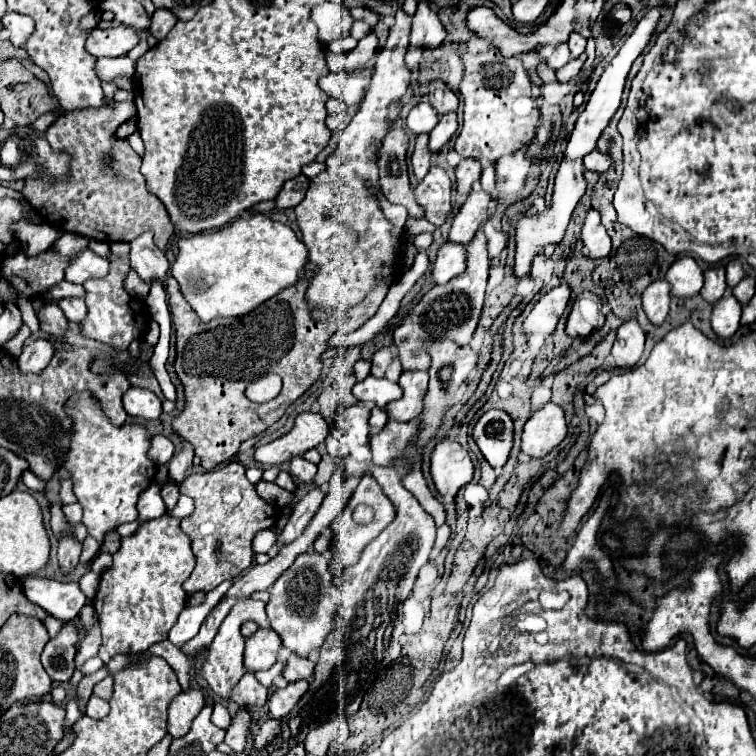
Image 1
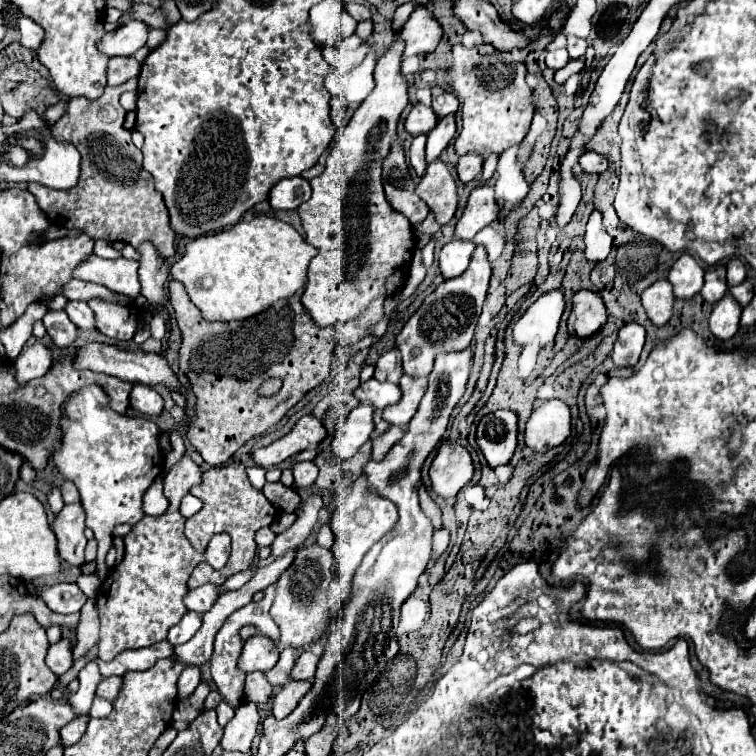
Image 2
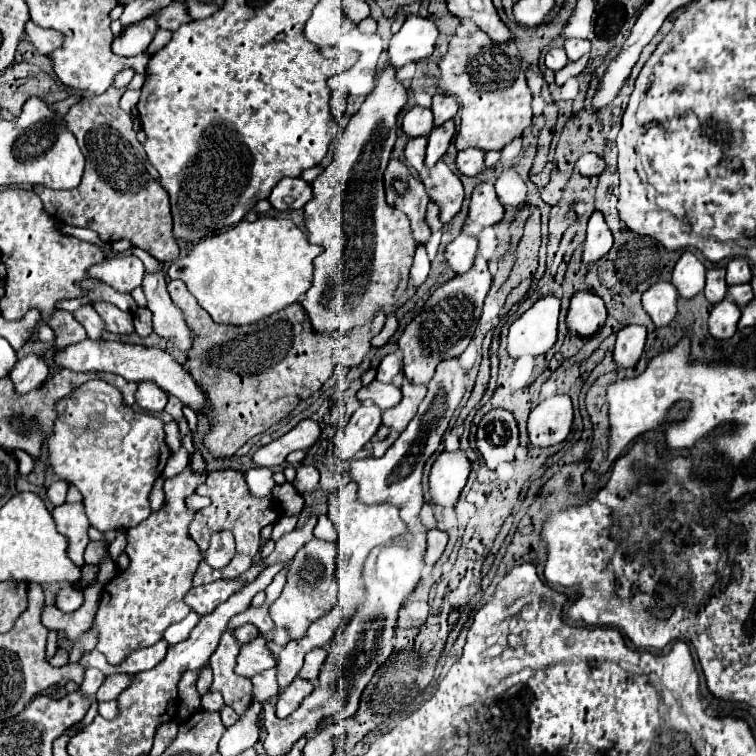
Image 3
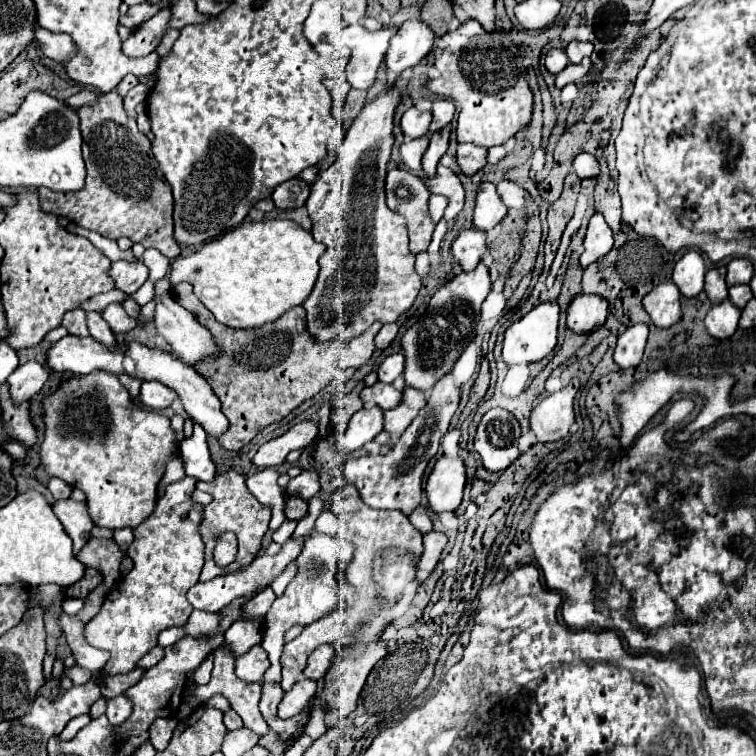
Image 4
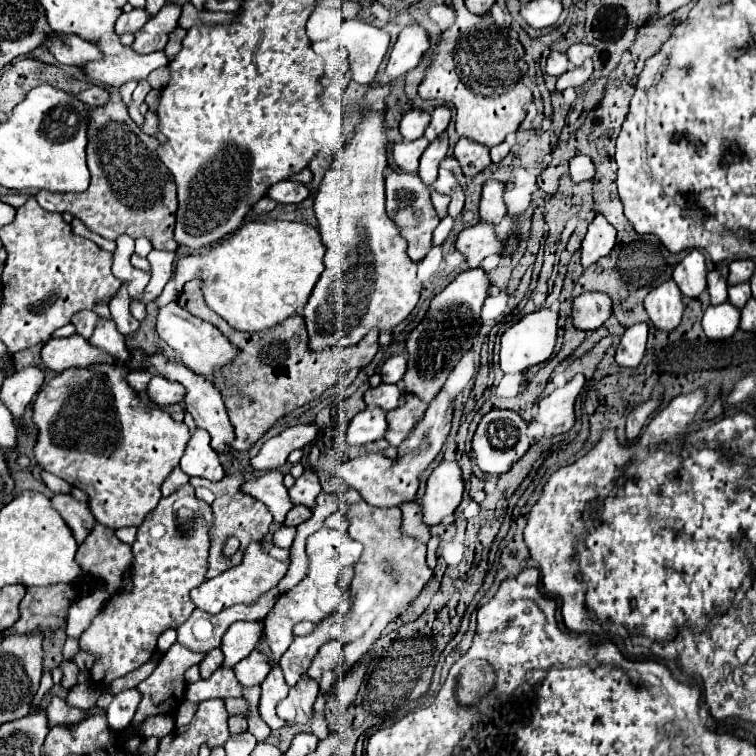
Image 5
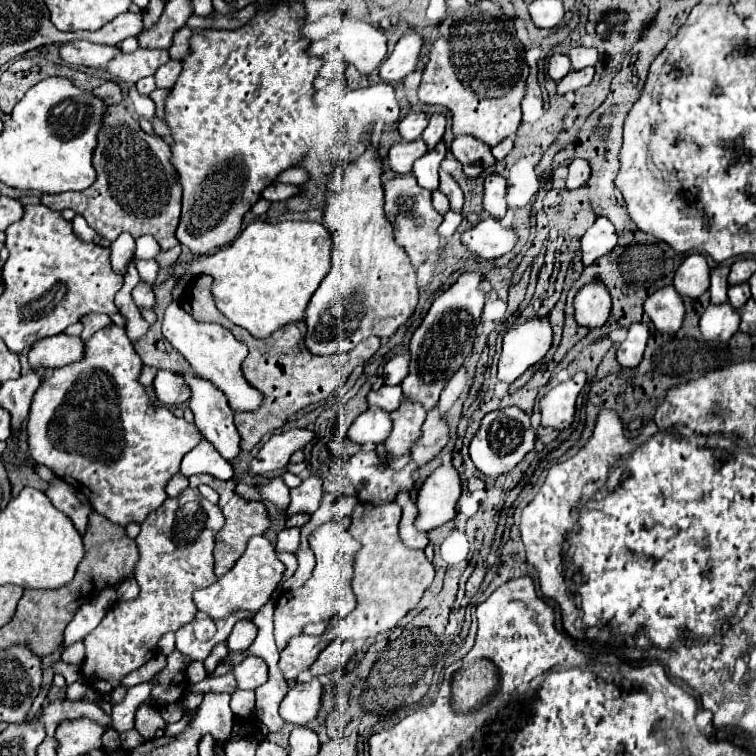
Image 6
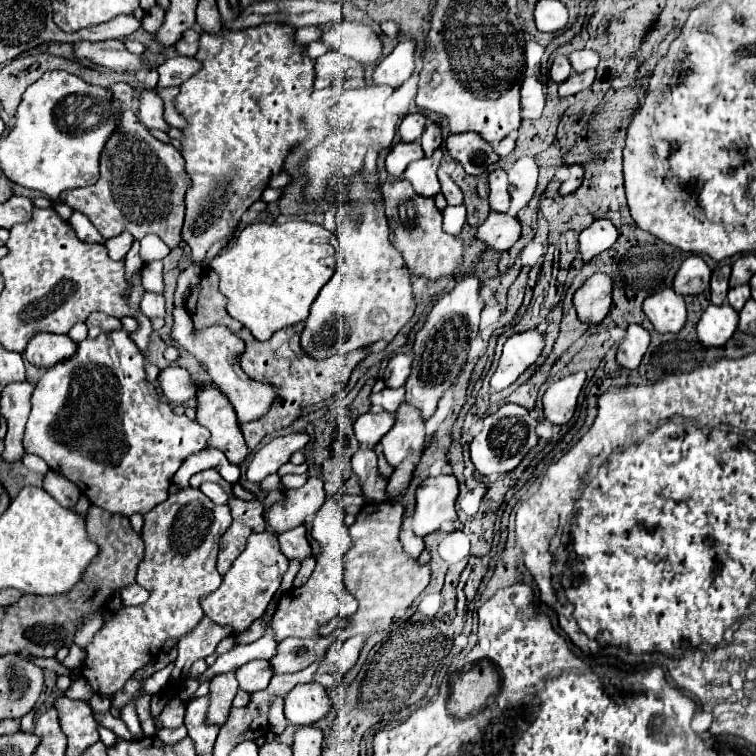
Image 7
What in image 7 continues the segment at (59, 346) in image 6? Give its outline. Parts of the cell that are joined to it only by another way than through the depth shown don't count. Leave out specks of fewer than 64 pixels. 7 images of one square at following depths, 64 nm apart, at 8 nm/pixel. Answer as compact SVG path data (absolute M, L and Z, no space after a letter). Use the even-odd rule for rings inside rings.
M42 332L30 340L26 346L24 358L34 366L54 366L56 362L62 362L70 358L76 352L76 342L70 336L58 336Z

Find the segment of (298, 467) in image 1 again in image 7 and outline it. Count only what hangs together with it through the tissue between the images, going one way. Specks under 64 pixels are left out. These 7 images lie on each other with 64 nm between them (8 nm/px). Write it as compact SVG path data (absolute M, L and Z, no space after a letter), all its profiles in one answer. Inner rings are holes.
M308 478L308 482L298 490L286 490L282 502L272 504L266 514L268 526L282 534L304 522L308 522L324 504L326 492L320 478Z

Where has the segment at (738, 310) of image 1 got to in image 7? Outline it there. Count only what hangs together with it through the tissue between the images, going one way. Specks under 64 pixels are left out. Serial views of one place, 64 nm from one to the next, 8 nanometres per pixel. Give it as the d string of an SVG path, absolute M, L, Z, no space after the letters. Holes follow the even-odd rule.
M728 302L722 306L710 304L696 326L696 334L704 346L722 346L732 338L736 328L738 312Z

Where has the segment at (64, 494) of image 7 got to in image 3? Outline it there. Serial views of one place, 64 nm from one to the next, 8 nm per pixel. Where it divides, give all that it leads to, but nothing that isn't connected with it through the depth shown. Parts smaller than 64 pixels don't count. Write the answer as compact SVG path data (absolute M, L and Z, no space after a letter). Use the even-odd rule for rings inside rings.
M64 502L64 504L54 508L52 516L54 516L54 522L58 526L58 532L68 538L68 554L70 554L70 558L78 566L84 566L82 556L84 556L86 544L90 542L90 538L88 538L90 522L88 522L88 516L84 512L84 504L82 502L76 502L76 504Z

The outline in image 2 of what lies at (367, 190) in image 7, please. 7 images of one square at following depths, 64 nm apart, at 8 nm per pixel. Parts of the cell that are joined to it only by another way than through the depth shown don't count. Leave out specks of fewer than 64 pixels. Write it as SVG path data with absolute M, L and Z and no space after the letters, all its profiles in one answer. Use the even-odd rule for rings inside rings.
M396 38L392 48L376 64L374 70L376 88L354 112L350 124L338 134L338 144L328 158L326 170L310 180L312 198L298 208L302 218L302 228L306 232L306 242L318 248L318 254L310 262L308 284L302 294L302 304L318 326L334 326L354 320L378 296L386 298L400 292L408 276L416 238L406 216L402 216L388 204L382 188L382 164L390 152L392 140L396 138L398 118L408 104L406 80L400 74L400 54L402 54L402 42L398 42Z

